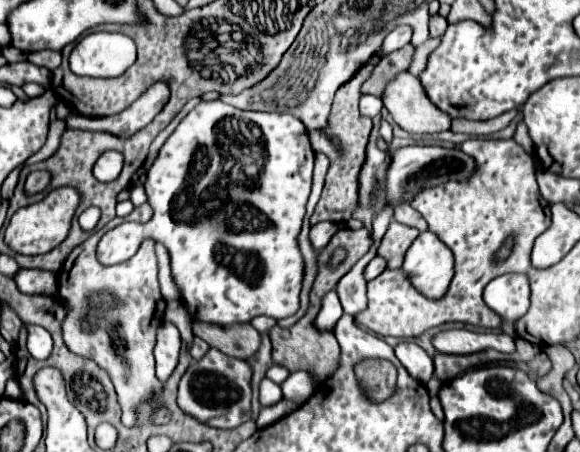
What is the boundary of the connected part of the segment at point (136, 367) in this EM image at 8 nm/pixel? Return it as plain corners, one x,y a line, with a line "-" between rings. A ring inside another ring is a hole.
114,218
108,226
92,234
86,242
76,246
68,260
64,262
62,270
58,272
58,294
64,300
64,304
70,308
66,320
62,322
62,338
70,352
90,358
102,366
118,392
118,400
122,406
122,422
126,426
136,424
136,412
134,408
154,396
156,390
162,388
160,380
154,374
154,342
156,342
156,330
162,324
166,302
160,294
158,286
158,262
154,254
154,240
144,240
140,250
132,256
132,260
126,260
118,266
102,266
96,260
96,244
104,236
104,232
118,226
122,218
-
96,290
110,290
114,292
122,304
118,308
106,310
100,318
100,328
94,334
84,334
80,324
88,310
88,296

